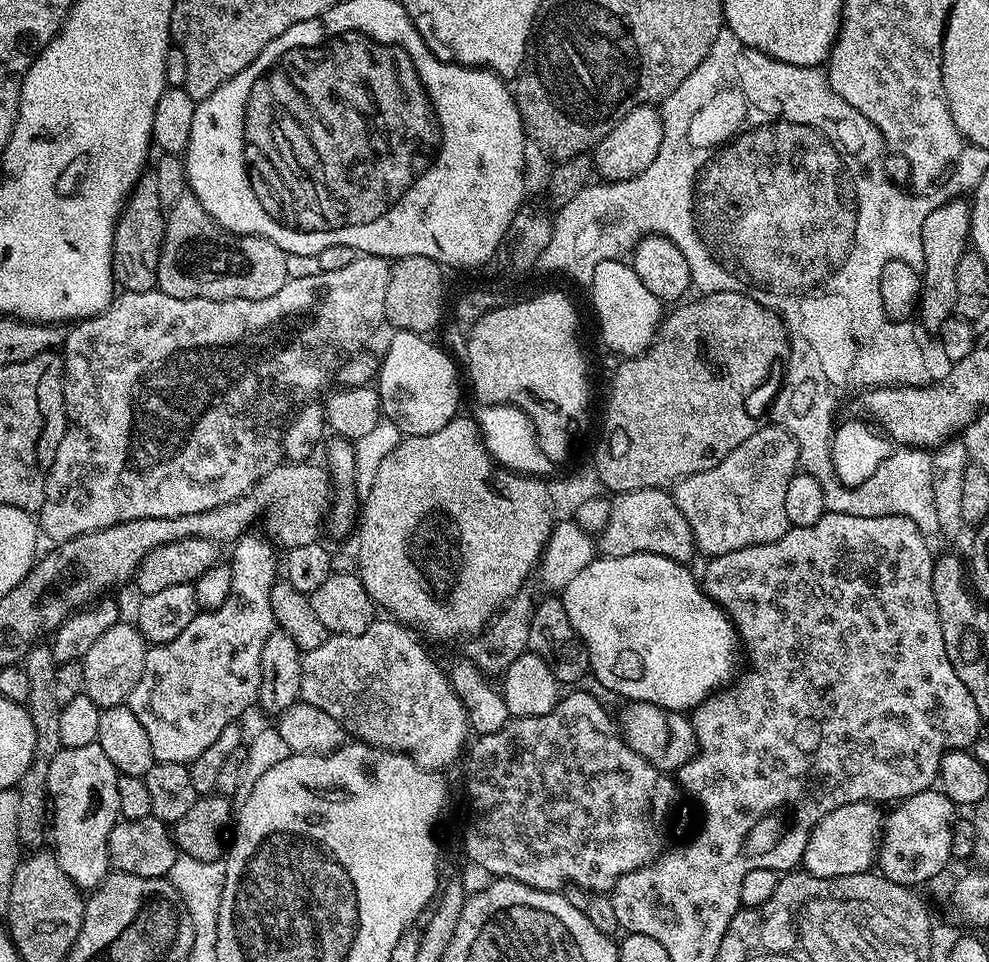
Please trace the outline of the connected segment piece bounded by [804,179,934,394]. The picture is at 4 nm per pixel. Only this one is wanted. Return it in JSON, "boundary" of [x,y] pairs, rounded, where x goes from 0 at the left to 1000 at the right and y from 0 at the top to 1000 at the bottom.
{"boundary":[[[901,186],[890,187],[888,195],[876,195],[872,204],[870,218],[870,238],[866,246],[866,259],[856,270],[855,280],[842,291],[844,306],[837,305],[837,312],[821,312],[817,316],[817,324],[813,324],[813,345],[817,345],[817,353],[821,353],[821,362],[829,366],[829,378],[833,378],[833,387],[837,387],[837,395],[841,399],[849,399],[858,410],[869,405],[881,405],[895,401],[930,401],[939,394],[938,383],[934,379],[934,366],[922,346],[921,336],[902,336],[894,327],[892,310],[890,309],[890,290],[892,277],[901,270],[915,270],[923,277],[934,273],[932,264],[932,231],[941,222],[944,208],[934,204],[938,202],[922,202],[917,204],[909,200]]]}

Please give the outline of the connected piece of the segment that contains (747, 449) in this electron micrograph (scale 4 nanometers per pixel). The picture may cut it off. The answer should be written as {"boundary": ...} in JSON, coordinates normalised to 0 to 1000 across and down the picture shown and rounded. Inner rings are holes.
{"boundary":[[[770,443],[758,451],[758,455],[754,455],[746,468],[738,468],[738,472],[734,472],[726,484],[689,499],[681,507],[684,525],[686,530],[690,530],[690,538],[698,543],[705,575],[709,579],[719,580],[763,565],[784,565],[787,559],[794,557],[799,548],[795,538],[795,514],[808,486],[809,469],[801,451],[788,443]]]}

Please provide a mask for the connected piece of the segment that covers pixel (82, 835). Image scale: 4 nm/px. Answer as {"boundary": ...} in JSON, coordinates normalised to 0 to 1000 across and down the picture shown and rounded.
{"boundary":[[[96,772],[78,778],[62,778],[51,792],[49,831],[51,861],[57,864],[57,893],[78,923],[96,925],[109,912],[111,863],[122,851],[119,804],[110,788],[107,788],[103,775]]]}

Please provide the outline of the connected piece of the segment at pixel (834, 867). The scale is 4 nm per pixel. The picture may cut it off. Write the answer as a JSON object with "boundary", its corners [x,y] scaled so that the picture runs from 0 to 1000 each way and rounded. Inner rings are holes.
{"boundary":[[[863,834],[855,838],[847,838],[847,842],[839,842],[835,850],[825,856],[825,862],[817,872],[811,895],[812,905],[827,913],[847,913],[855,909],[872,909],[879,905],[887,897],[888,883],[896,856],[895,845],[893,843],[890,845],[890,840],[891,837],[886,834]]]}

